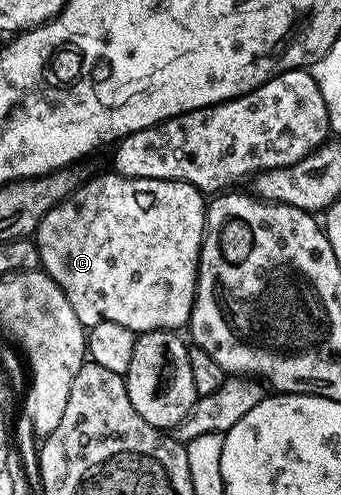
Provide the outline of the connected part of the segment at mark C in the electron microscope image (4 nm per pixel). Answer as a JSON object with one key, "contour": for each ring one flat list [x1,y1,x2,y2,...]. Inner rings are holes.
{"contour":[[107,173,92,179,89,183,81,182,68,198,62,200,46,217,42,217,40,226,34,232,34,242,40,251,40,267,52,280,60,286,62,293,70,301,70,309,74,309,78,321,82,321,85,329,94,325,102,325,106,321,114,321,114,325,126,325,126,329,143,333,145,331,174,331,187,328,194,301,196,300,196,278,200,264,200,247,204,243,206,230,206,195,194,185,183,181,162,181,161,179,128,179,124,175]]}

